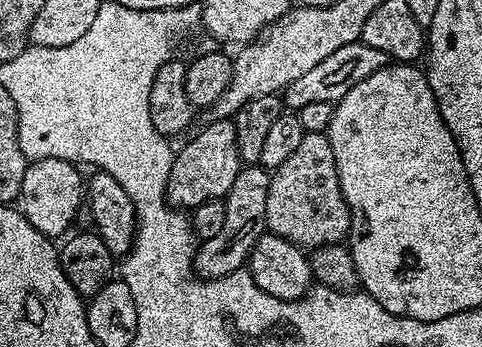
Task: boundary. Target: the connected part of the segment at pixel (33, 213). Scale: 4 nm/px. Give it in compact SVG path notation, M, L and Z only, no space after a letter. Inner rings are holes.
M37 158L25 165L18 209L31 226L38 228L38 232L64 236L73 229L72 221L82 210L82 174L80 178L76 170L79 169L73 163L57 158Z

